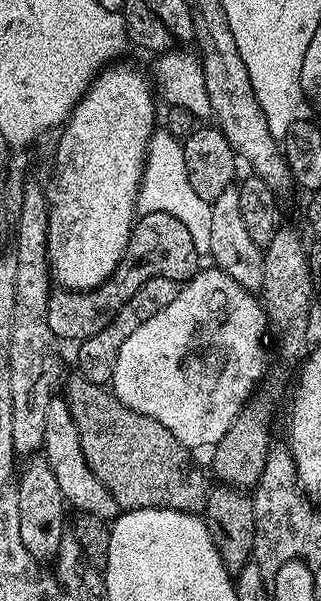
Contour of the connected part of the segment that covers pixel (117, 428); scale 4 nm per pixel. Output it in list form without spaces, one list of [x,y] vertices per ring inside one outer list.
[[[80,375],[67,383],[64,400],[78,428],[86,464],[114,496],[119,510],[175,509],[195,515],[205,510],[206,477],[190,458],[191,450],[181,445],[168,427],[124,407],[109,388],[93,385]]]

